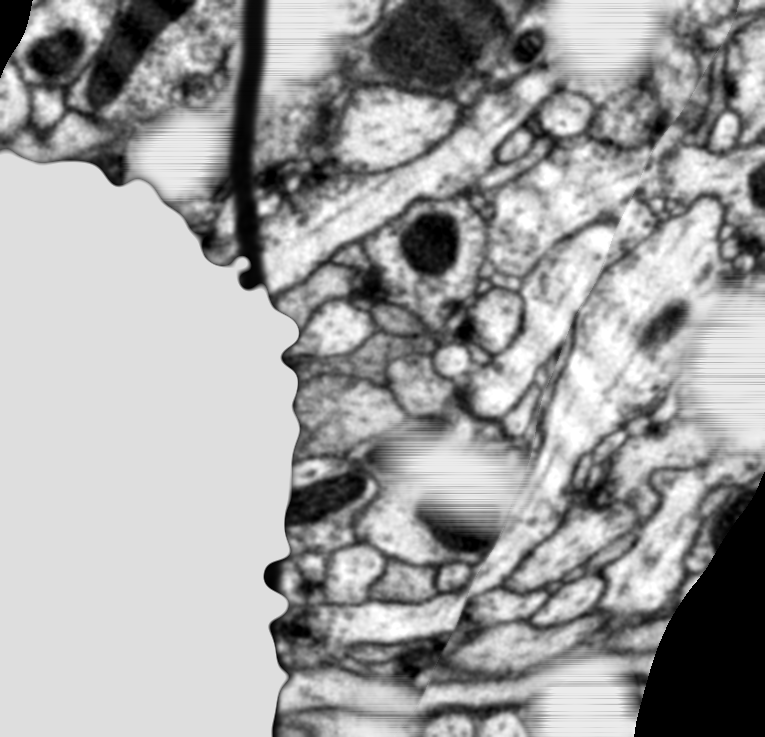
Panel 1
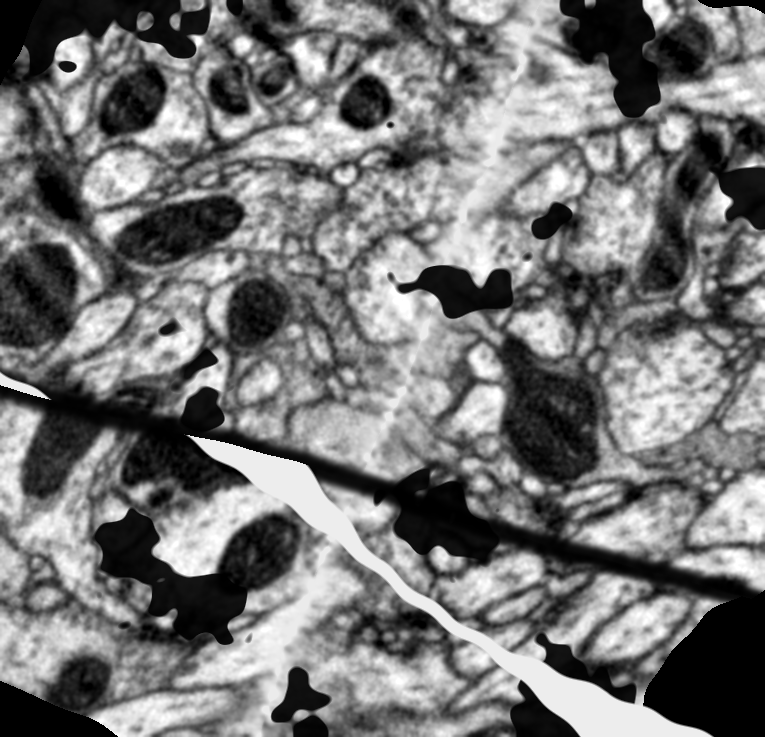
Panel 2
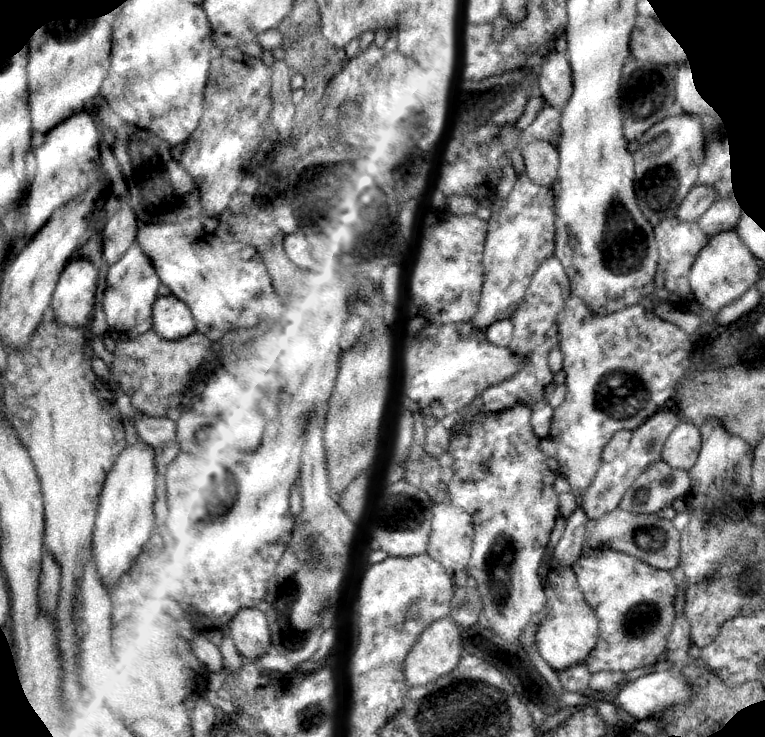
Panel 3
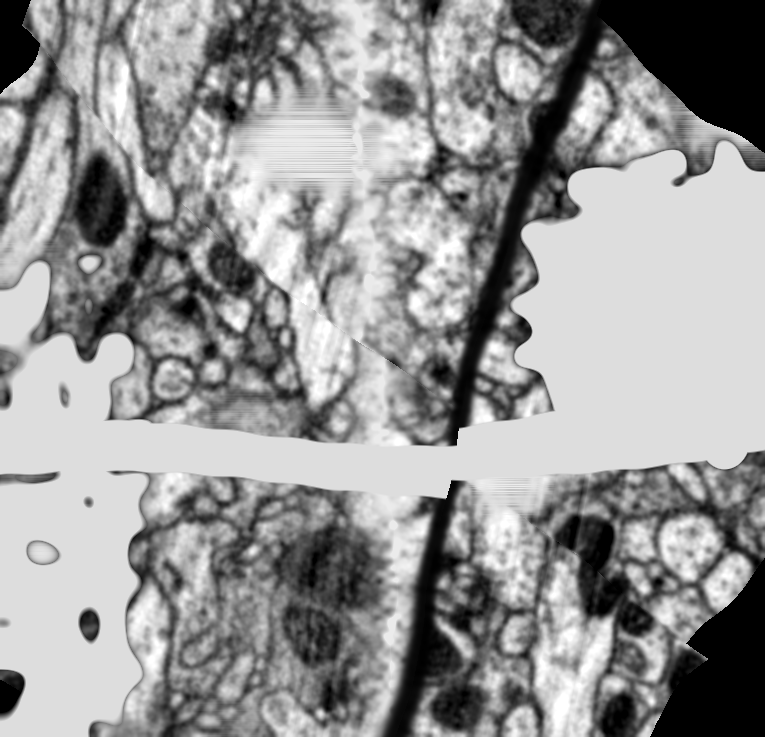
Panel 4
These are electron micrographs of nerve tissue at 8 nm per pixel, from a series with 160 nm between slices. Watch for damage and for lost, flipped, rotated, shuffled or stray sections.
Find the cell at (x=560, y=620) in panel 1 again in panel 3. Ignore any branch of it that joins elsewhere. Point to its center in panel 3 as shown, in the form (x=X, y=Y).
(x=73, y=301)

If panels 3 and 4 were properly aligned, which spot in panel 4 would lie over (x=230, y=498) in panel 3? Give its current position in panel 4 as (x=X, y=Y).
(x=246, y=215)

